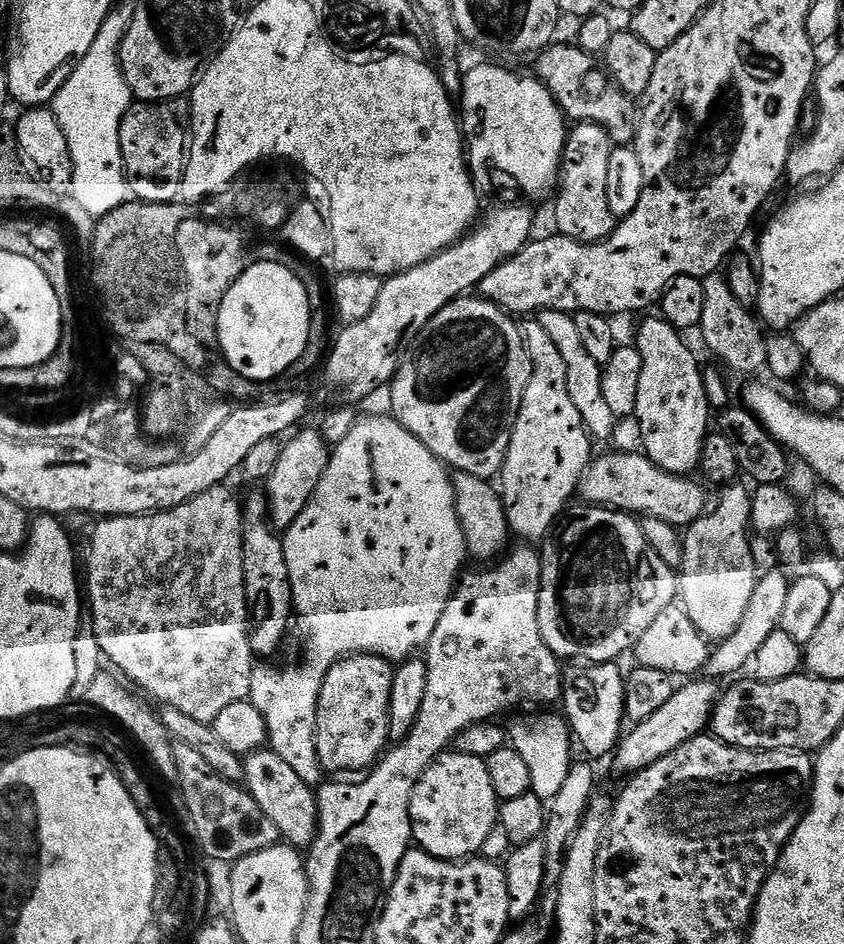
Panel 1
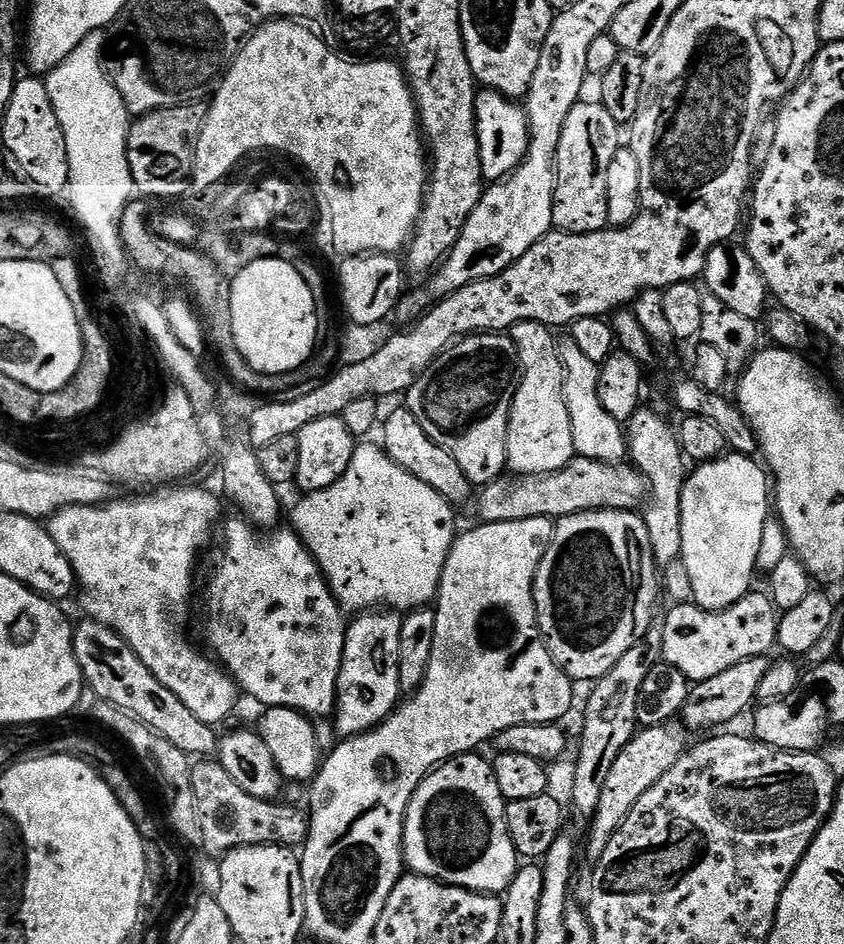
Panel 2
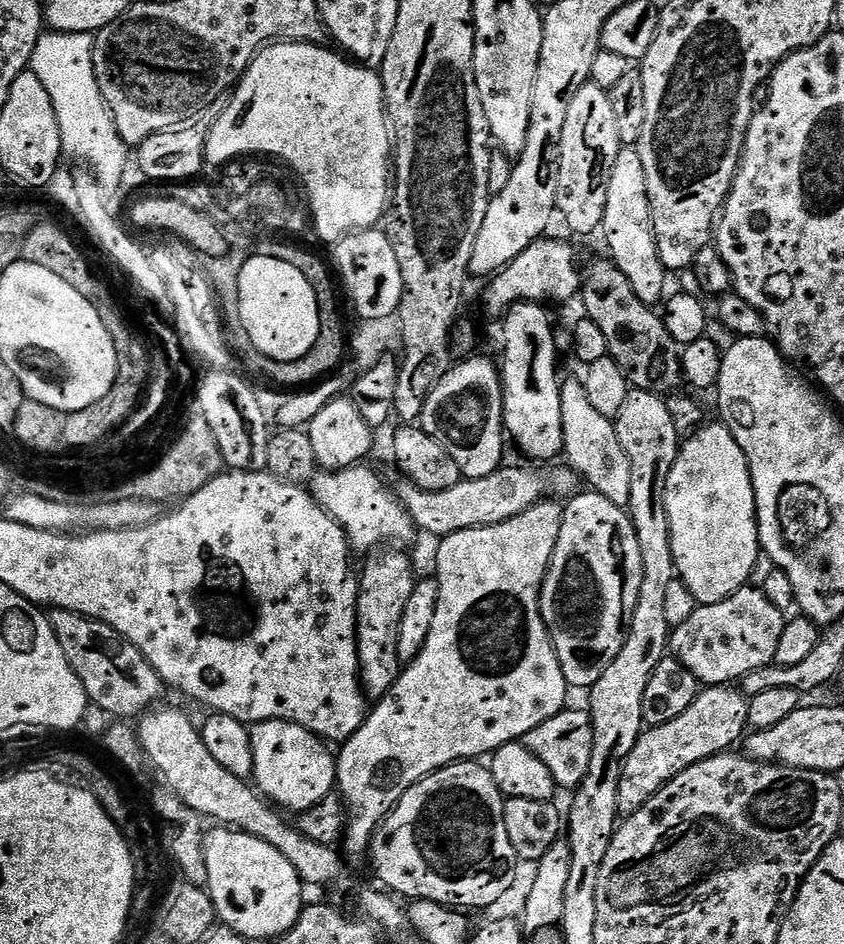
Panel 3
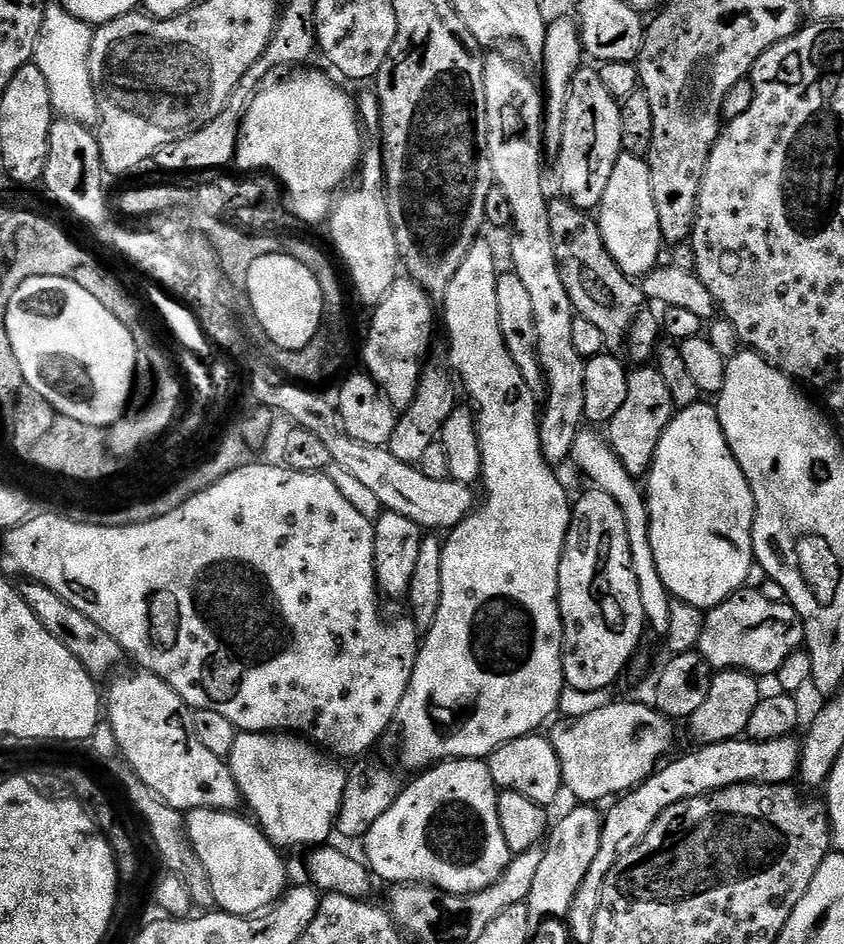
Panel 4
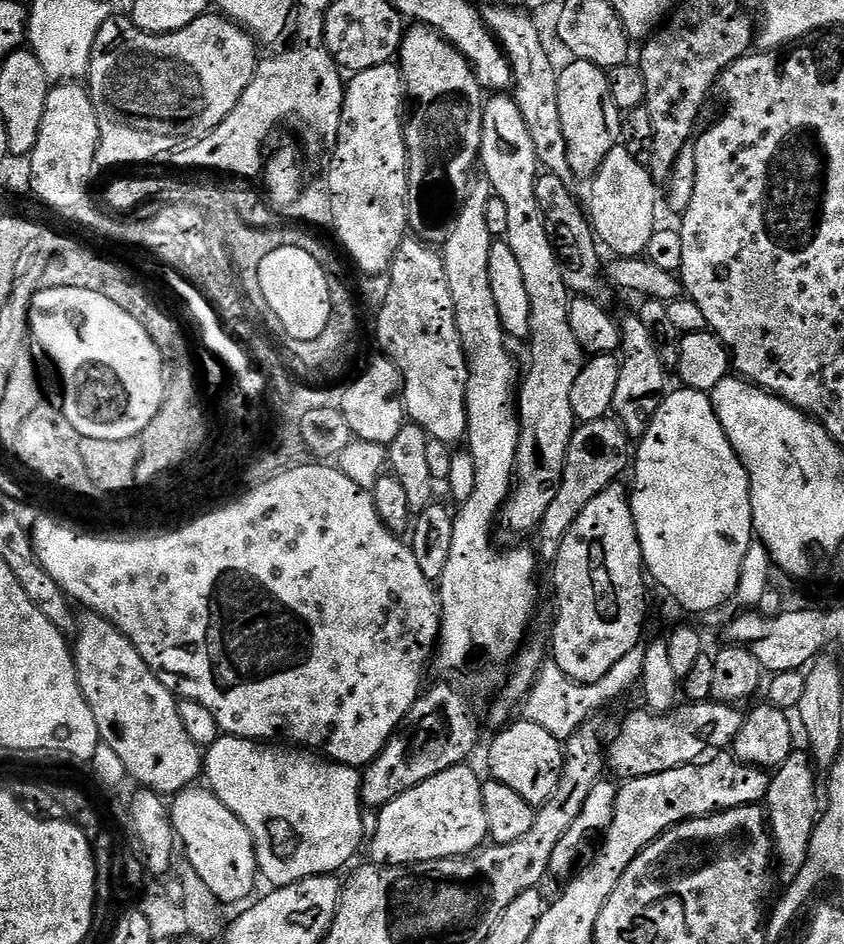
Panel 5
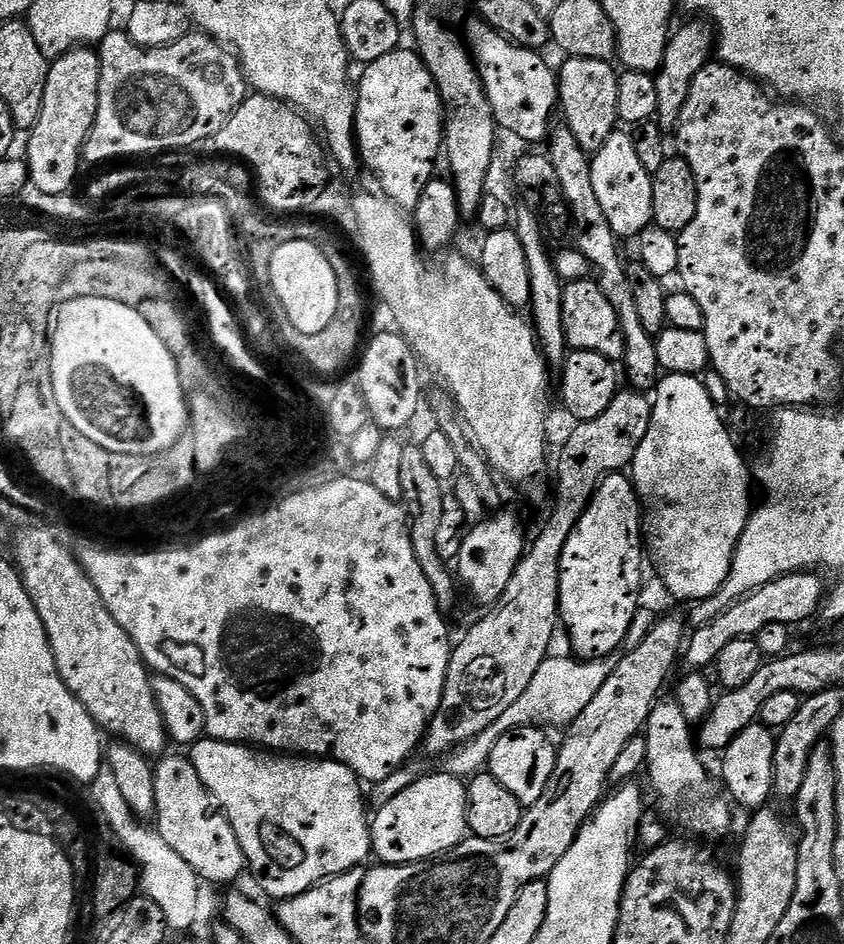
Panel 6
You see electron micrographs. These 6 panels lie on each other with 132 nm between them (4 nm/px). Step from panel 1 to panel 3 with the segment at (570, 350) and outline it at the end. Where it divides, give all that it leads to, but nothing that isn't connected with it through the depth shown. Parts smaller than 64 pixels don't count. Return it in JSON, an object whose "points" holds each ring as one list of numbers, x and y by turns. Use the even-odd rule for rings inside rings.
{"points":[[565,379,560,386,562,398,562,434,564,435,563,455,568,456,567,467,580,475,581,481,591,491,602,494,614,502,614,506,627,509,630,502,630,462,622,442,618,442,613,417,598,414,586,395,583,379]]}

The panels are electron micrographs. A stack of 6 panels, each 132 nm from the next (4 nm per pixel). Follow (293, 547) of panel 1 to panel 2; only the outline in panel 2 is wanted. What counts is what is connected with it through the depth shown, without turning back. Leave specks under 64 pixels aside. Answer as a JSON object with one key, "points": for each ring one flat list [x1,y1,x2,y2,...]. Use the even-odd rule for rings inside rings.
{"points":[[364,442,357,447,338,482,299,497,301,500,292,512,290,524,316,559,321,574,328,581,329,590,336,595,341,608,356,614,383,606,407,614,431,605,440,591,442,570,458,535,456,516,452,513,455,511,431,484,414,478,414,474,394,463,379,443,368,443,372,442]]}

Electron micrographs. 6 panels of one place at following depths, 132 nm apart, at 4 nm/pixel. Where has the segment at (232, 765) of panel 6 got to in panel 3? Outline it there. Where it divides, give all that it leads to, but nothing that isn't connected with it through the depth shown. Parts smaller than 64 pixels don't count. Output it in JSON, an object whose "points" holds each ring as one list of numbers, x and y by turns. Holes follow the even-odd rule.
{"points":[[267,720,251,725,250,731,254,784,273,805,299,814,310,810,310,806,318,806,322,798,333,795,337,787,336,756,321,737,298,726,293,720]]}

